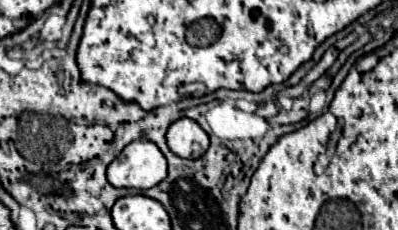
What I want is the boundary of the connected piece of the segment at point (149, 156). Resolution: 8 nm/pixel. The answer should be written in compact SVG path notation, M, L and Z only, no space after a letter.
M153 141L129 143L107 167L107 179L113 187L149 189L167 177L167 159Z

